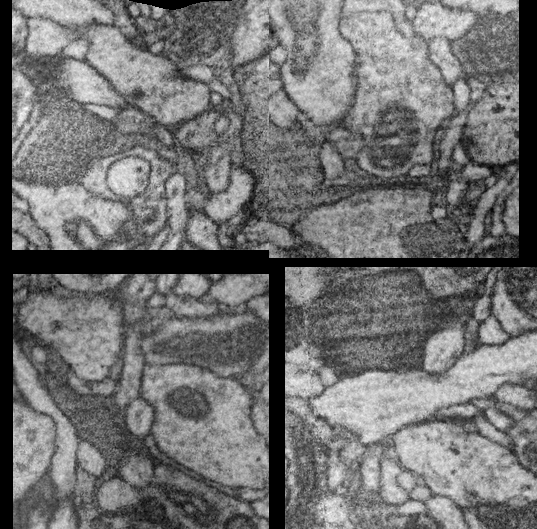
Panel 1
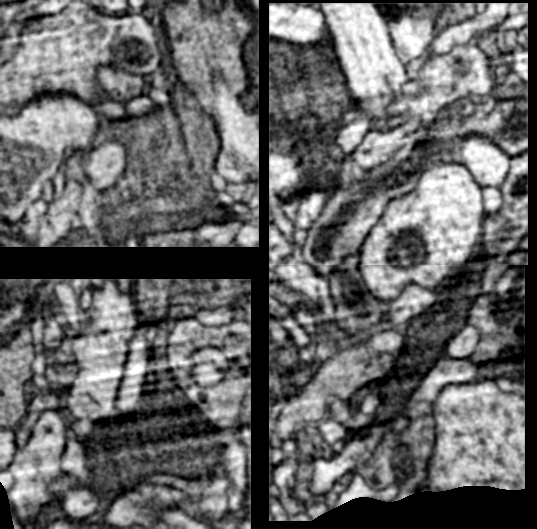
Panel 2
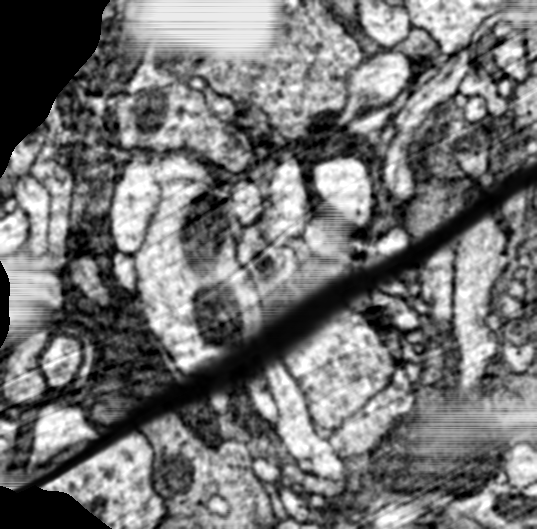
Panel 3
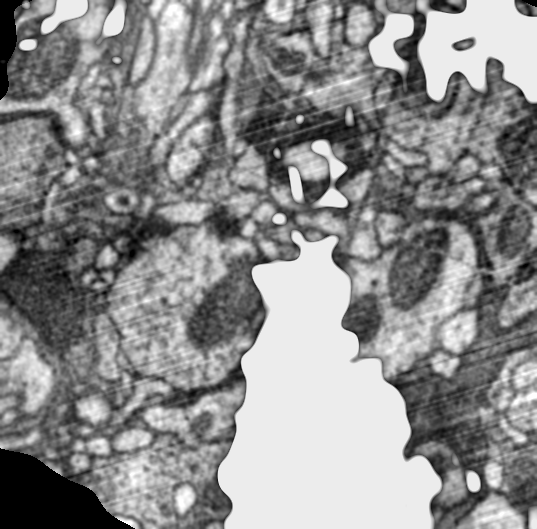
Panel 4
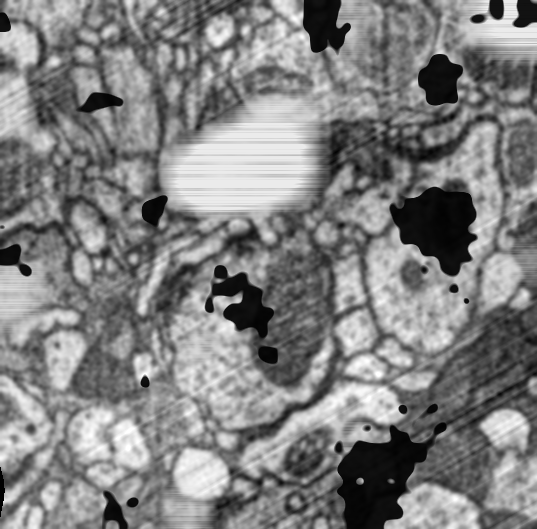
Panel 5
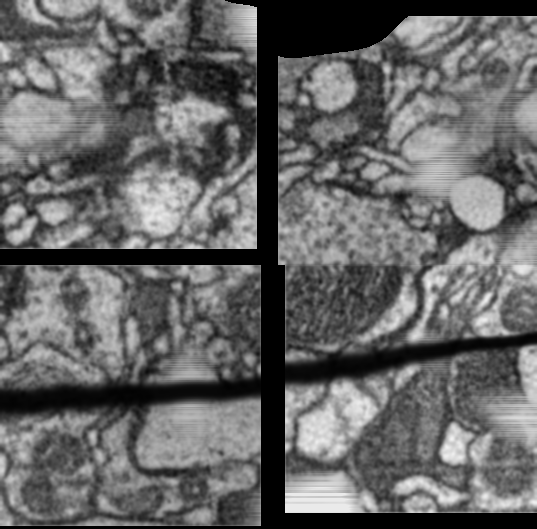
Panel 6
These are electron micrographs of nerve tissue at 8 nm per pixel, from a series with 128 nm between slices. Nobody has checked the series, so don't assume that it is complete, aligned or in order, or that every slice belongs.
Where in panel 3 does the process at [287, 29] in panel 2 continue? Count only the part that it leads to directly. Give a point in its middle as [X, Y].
[376, 81]

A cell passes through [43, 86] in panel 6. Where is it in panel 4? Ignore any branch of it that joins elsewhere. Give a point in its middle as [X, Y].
[143, 56]

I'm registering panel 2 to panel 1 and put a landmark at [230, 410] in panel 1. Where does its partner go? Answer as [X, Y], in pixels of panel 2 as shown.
[404, 220]

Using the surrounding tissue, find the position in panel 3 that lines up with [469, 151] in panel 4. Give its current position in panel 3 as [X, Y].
[237, 86]

